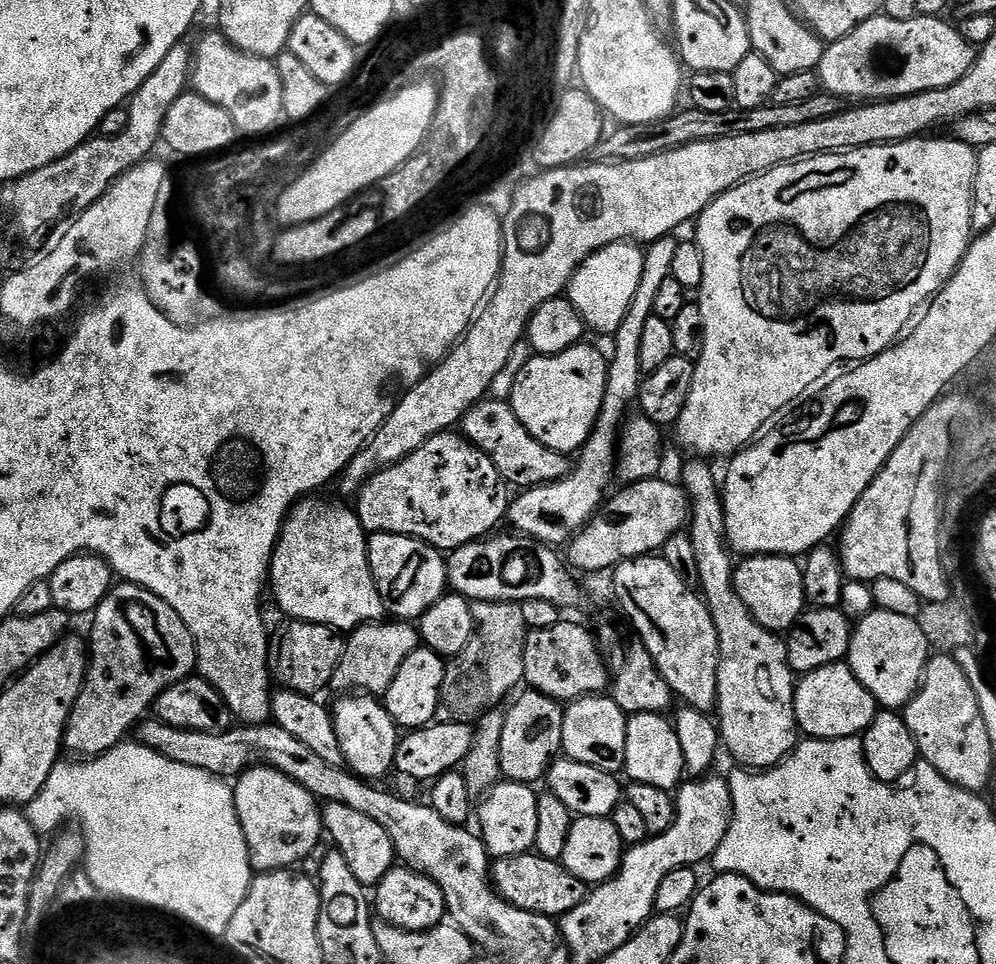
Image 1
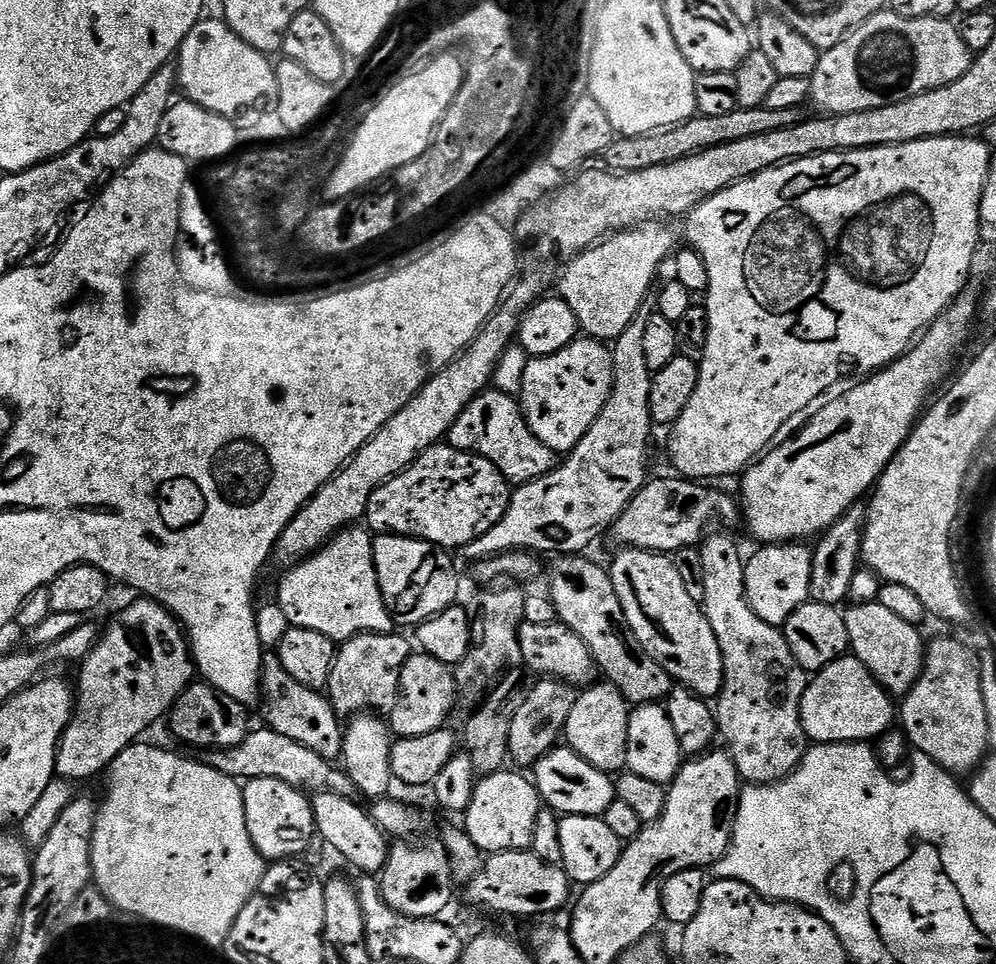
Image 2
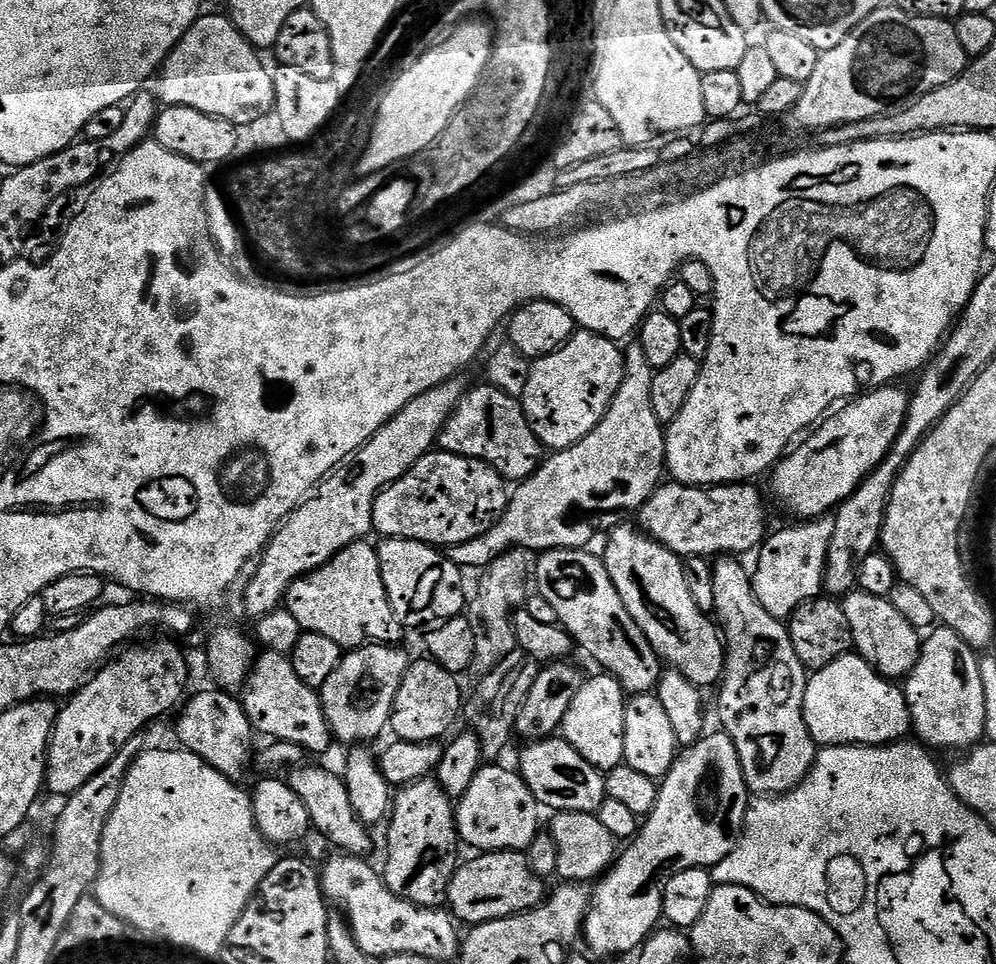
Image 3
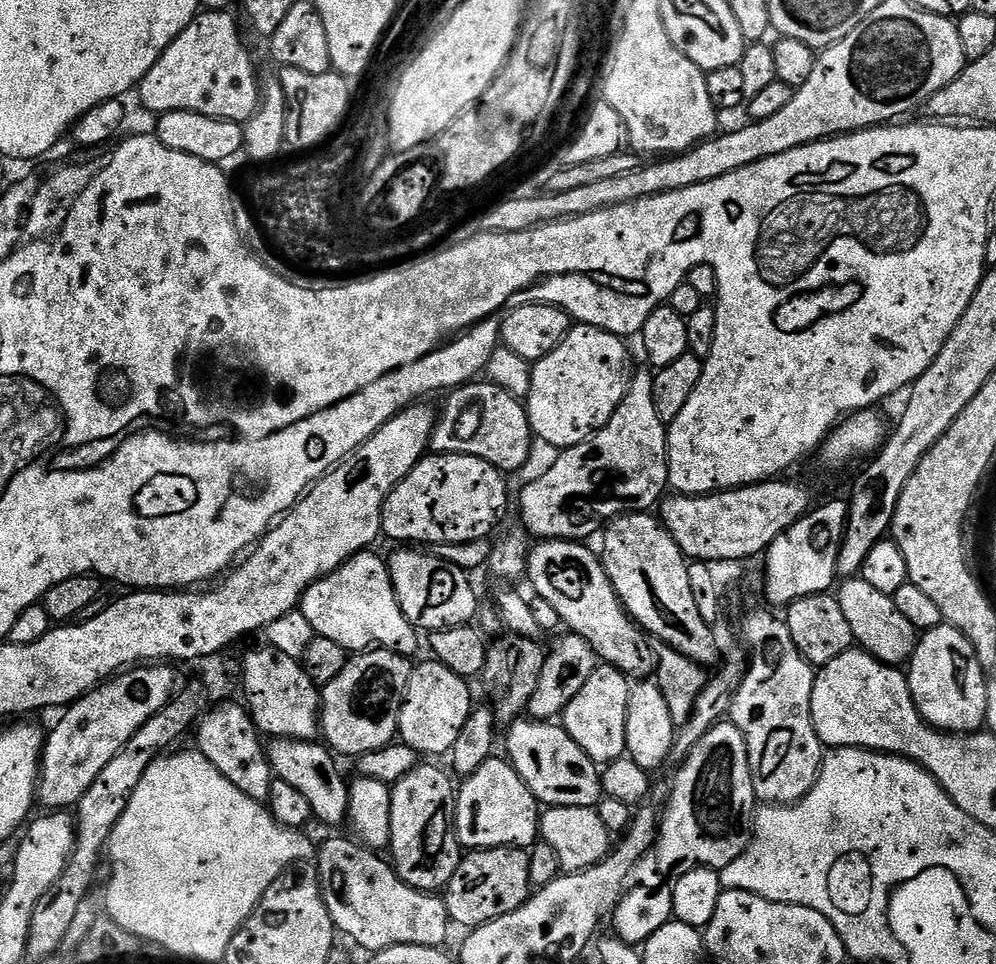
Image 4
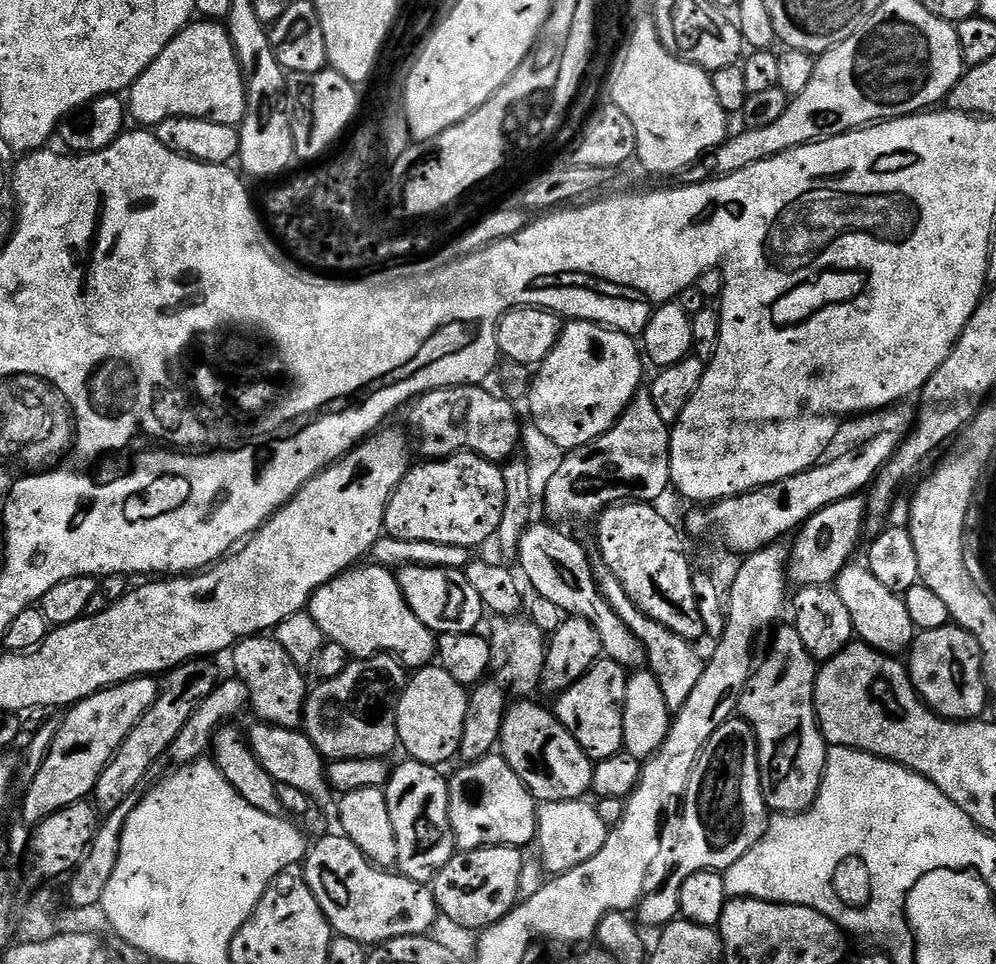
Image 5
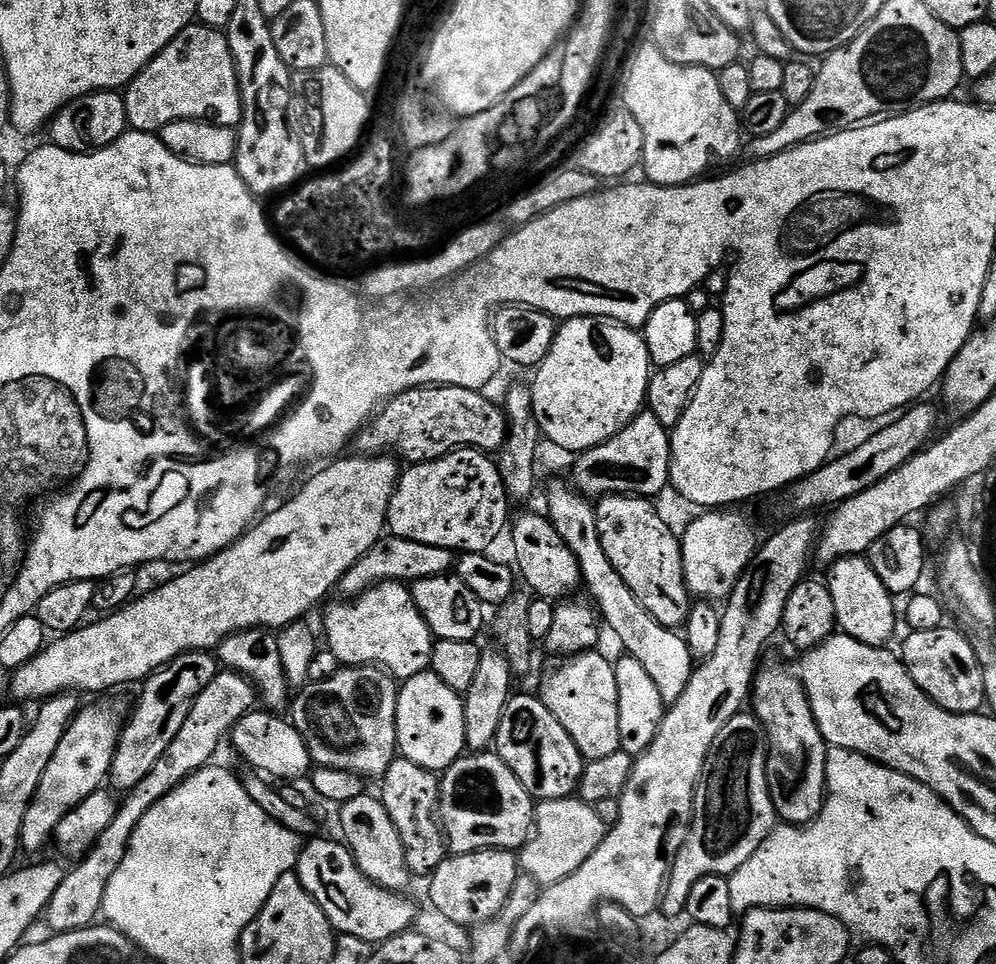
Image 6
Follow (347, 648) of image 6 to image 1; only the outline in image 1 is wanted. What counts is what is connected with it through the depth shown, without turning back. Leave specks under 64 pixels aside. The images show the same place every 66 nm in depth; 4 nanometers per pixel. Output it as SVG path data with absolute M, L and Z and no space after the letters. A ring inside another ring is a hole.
M328 498L326 512L324 508L312 510L312 516L296 516L290 512L281 529L280 538L276 541L270 569L270 592L276 595L273 596L274 602L285 617L325 624L337 630L351 630L359 628L361 624L385 619L384 599L380 597L374 574L370 570L368 537L369 533L364 531L359 516L349 505L347 508L346 505L337 504Z

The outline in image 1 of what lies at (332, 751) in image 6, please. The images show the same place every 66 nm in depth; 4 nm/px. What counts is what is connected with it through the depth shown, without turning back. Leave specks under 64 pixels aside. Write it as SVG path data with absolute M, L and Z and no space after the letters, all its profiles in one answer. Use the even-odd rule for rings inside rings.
M385 618L379 622L373 622L371 624L361 624L359 628L353 628L347 633L346 639L344 641L344 653L342 658L338 662L336 667L336 673L332 676L331 687L335 688L348 688L344 690L355 690L360 694L383 694L388 691L390 682L394 682L394 674L398 674L398 666L402 666L402 662L406 662L406 658L410 658L410 654L414 654L414 650L421 647L422 641L420 638L420 629L415 623L405 622L403 620L398 620L395 618Z

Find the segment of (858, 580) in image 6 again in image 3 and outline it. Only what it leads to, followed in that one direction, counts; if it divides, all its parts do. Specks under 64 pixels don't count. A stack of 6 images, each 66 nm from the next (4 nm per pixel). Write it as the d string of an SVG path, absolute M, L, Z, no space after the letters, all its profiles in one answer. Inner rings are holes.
M853 590L843 597L842 603L846 622L850 622L850 634L855 651L863 660L870 662L877 672L881 672L883 676L889 678L904 678L907 677L908 673L914 671L920 657L921 633L894 608L888 598Z

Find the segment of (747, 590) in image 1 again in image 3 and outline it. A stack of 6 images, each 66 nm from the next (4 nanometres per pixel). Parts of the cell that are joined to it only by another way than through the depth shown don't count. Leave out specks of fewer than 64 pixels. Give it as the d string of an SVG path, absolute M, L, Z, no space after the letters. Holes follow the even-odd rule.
M831 515L817 516L814 520L796 522L793 528L773 531L760 545L755 557L756 572L754 568L751 578L754 594L758 602L762 602L766 614L787 621L798 606L807 600L817 599L824 592L824 567L834 524L835 519Z

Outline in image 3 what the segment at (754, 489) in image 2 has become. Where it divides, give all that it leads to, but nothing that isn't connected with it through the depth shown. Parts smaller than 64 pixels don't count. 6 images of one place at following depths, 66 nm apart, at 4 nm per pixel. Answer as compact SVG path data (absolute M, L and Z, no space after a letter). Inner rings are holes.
M900 386L873 388L847 401L843 407L836 410L841 410L841 412L833 411L807 437L809 440L805 444L797 443L791 451L776 463L775 468L770 473L772 492L776 495L777 502L786 511L793 512L796 518L801 521L814 520L817 516L829 515L833 510L840 507L843 500L850 498L850 494L854 494L857 486L886 459L888 452L894 446L894 442L902 430L904 419L908 413L908 402L910 399L907 391L904 393L902 389L896 387Z

